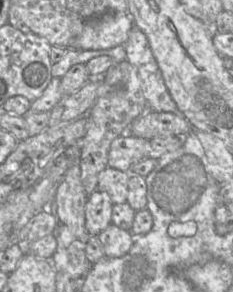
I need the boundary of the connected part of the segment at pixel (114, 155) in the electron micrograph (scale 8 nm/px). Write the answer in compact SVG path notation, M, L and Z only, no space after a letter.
M131 133L116 138L108 153L108 166L129 173L131 166L149 157L150 142Z

